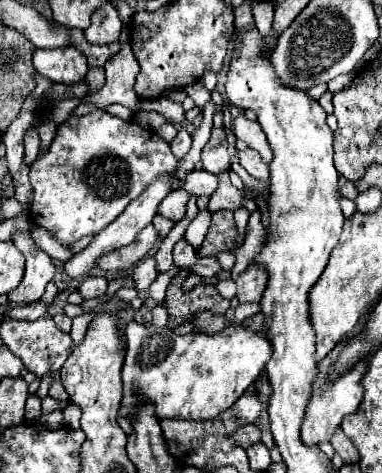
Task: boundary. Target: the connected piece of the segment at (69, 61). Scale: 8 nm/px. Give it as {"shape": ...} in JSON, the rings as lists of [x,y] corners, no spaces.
{"shape":[[[75,47],[37,49],[33,55],[33,67],[39,75],[53,83],[81,83],[87,75],[87,59]]]}

